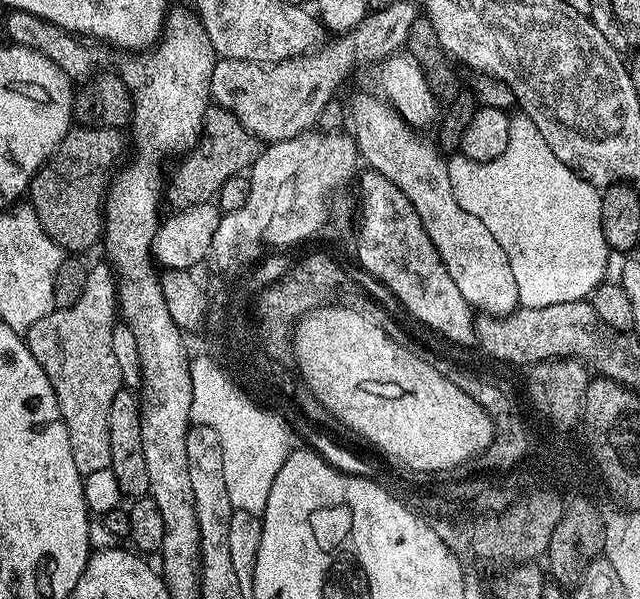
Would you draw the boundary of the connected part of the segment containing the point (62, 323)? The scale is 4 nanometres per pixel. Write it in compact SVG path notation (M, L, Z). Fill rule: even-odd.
M108 265L89 266L85 272L83 296L71 304L71 308L58 310L54 308L43 320L35 320L31 328L24 331L23 339L29 353L38 365L45 370L53 385L55 396L59 400L61 419L65 422L67 436L71 444L71 457L75 460L75 468L84 476L91 472L109 469L111 446L107 436L107 416L111 408L111 400L115 392L123 389L119 364L115 364L111 350L112 332L119 324L119 282L114 271Z

